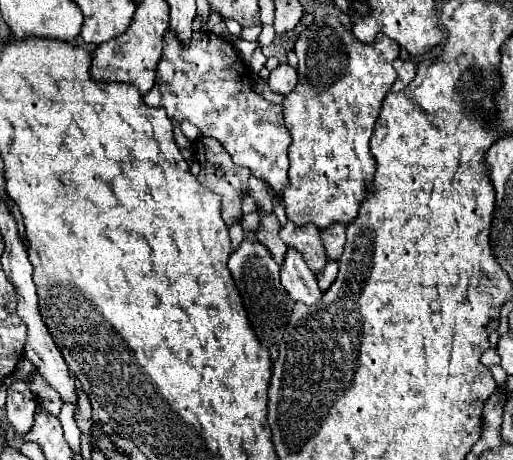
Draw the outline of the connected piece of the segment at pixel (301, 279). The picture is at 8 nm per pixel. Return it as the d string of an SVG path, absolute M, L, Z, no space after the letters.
M292 248L286 252L280 278L282 278L282 286L294 300L304 302L306 306L314 306L320 302L322 290L318 286L316 274L310 272L304 258Z

